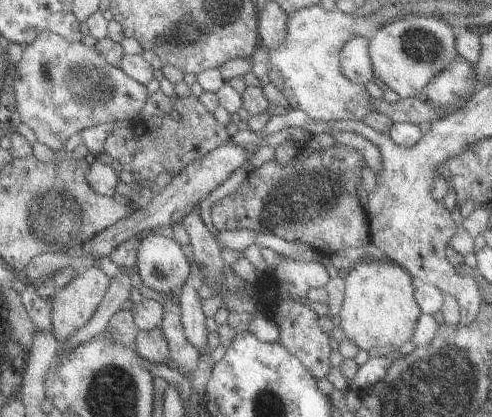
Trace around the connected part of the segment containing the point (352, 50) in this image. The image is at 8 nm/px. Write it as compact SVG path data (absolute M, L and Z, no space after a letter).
M351 37L339 52L341 74L354 83L365 84L373 79L368 57L368 37Z

